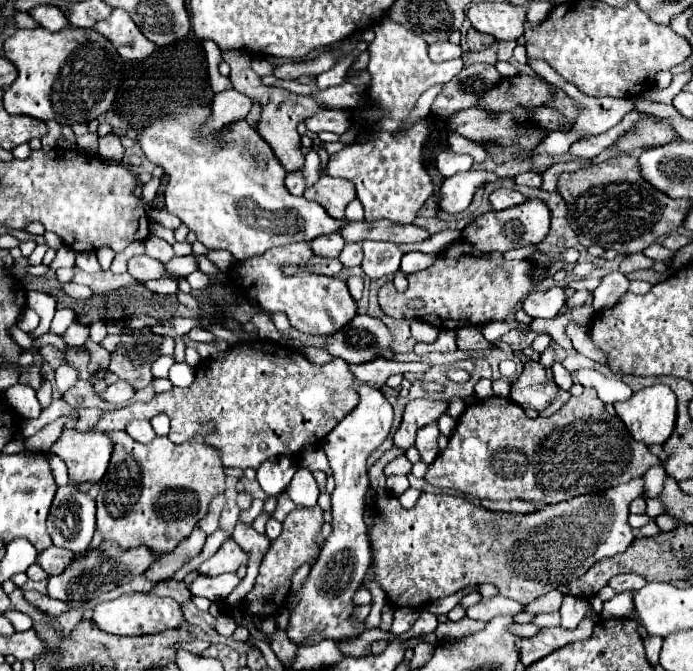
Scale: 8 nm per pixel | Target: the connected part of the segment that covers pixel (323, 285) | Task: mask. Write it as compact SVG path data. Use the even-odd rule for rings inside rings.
M306 241L292 243L288 247L276 247L236 263L232 281L240 289L246 287L248 301L254 301L260 309L268 313L284 313L294 329L310 335L330 335L356 315L356 301L352 299L344 281L312 273L308 269L308 261L312 257L312 247ZM284 265L298 267L298 273L286 275Z

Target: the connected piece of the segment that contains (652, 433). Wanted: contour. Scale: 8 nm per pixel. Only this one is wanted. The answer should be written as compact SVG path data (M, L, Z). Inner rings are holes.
M668 385L644 387L640 391L636 391L628 401L614 403L614 409L616 409L618 417L624 421L624 425L628 427L630 435L636 441L642 441L646 445L652 445L652 443L662 445L668 439L668 435L672 433L674 423L676 423L676 395Z

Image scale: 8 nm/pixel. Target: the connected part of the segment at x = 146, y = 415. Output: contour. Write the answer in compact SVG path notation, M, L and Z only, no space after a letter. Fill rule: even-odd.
M256 341L256 343L242 343L236 345L228 351L226 359L220 361L204 361L196 367L196 379L190 387L174 387L166 393L158 393L152 397L152 401L146 403L130 403L124 409L116 409L106 413L98 425L94 425L94 431L124 431L124 427L134 421L134 419L146 419L150 421L154 415L168 415L170 417L170 435L168 439L172 443L184 443L192 439L196 427L200 421L214 419L218 423L216 433L210 437L210 443L222 451L222 463L224 467L240 467L240 469L258 469L264 461L268 459L278 459L278 457L288 457L298 461L306 445L320 445L324 441L324 435L344 419L350 411L356 409L360 395L356 391L356 385L364 385L358 381L348 363L344 359L332 359L330 363L318 365L308 361L304 355L298 351L278 347L276 343L268 341Z

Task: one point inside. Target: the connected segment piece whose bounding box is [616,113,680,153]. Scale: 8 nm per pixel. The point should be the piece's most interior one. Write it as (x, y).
(649, 131)

